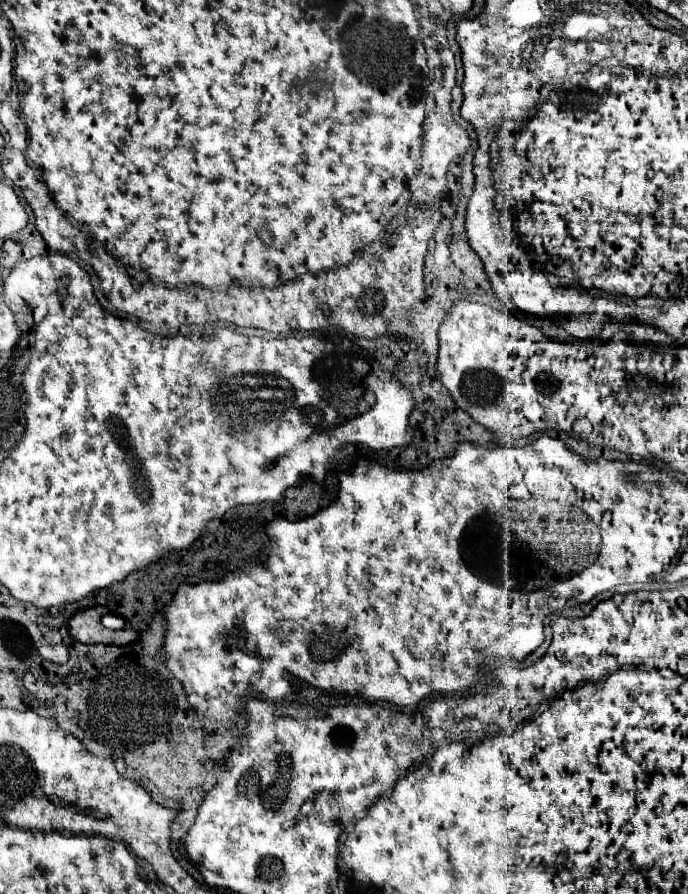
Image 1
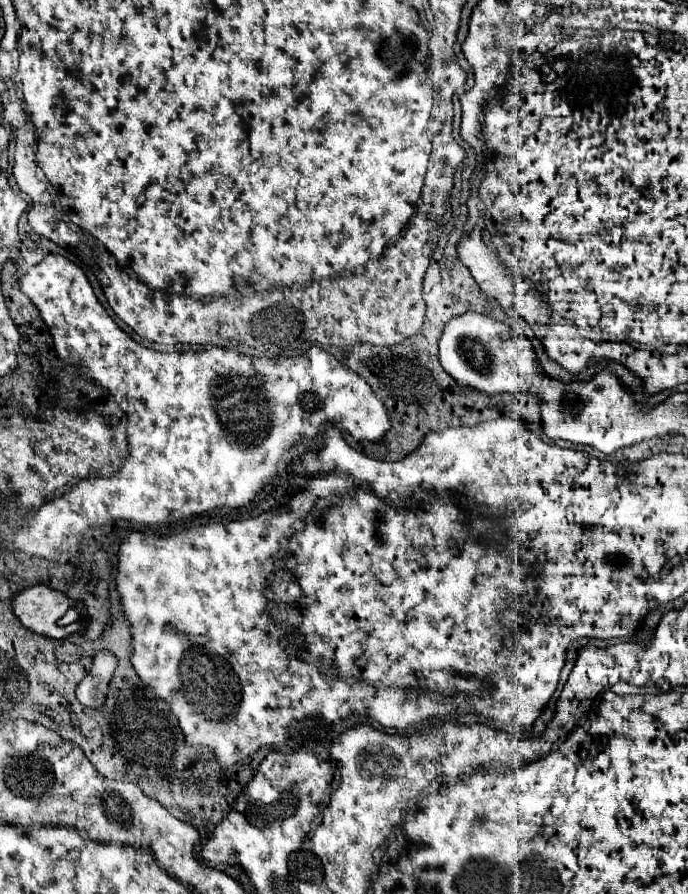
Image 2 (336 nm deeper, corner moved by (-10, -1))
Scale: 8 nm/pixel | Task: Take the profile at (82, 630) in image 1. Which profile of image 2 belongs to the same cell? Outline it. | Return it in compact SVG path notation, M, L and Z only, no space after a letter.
M34 585L24 589L12 599L12 609L20 623L34 633L42 633L50 639L64 639L84 629L82 623L58 627L58 619L64 617L74 601L48 585Z

